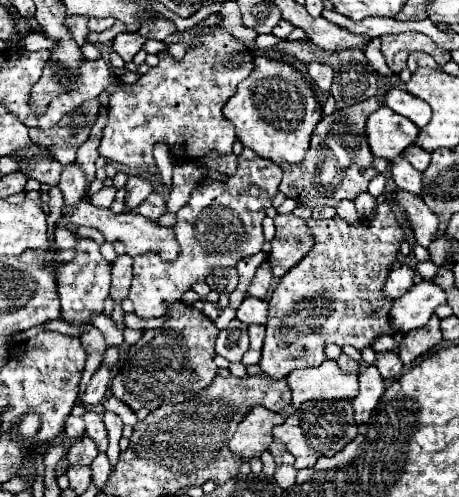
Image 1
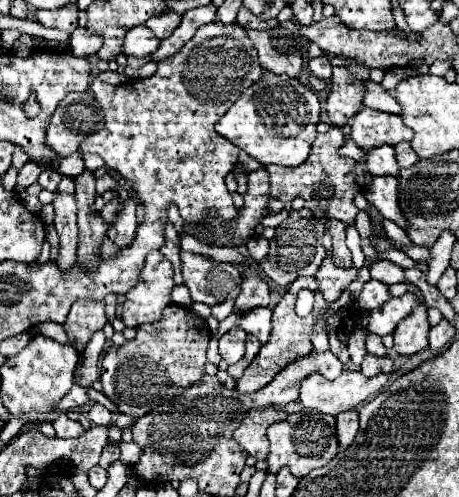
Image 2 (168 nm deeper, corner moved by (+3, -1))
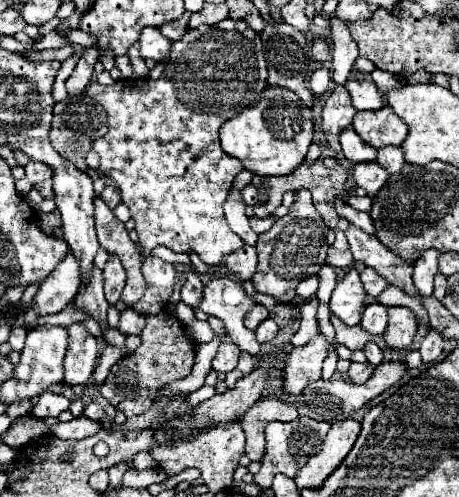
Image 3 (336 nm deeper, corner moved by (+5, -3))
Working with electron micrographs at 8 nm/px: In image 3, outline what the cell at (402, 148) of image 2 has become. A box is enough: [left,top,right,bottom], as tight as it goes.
[377,145,405,173]

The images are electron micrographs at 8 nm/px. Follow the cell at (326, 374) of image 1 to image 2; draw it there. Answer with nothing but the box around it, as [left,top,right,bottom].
[299,371,389,417]

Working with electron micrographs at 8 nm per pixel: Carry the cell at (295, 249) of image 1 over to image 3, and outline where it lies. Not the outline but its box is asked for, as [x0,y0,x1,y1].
[251,191,329,303]

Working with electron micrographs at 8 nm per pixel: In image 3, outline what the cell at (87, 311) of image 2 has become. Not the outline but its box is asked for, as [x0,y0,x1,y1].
[65,323,99,385]

